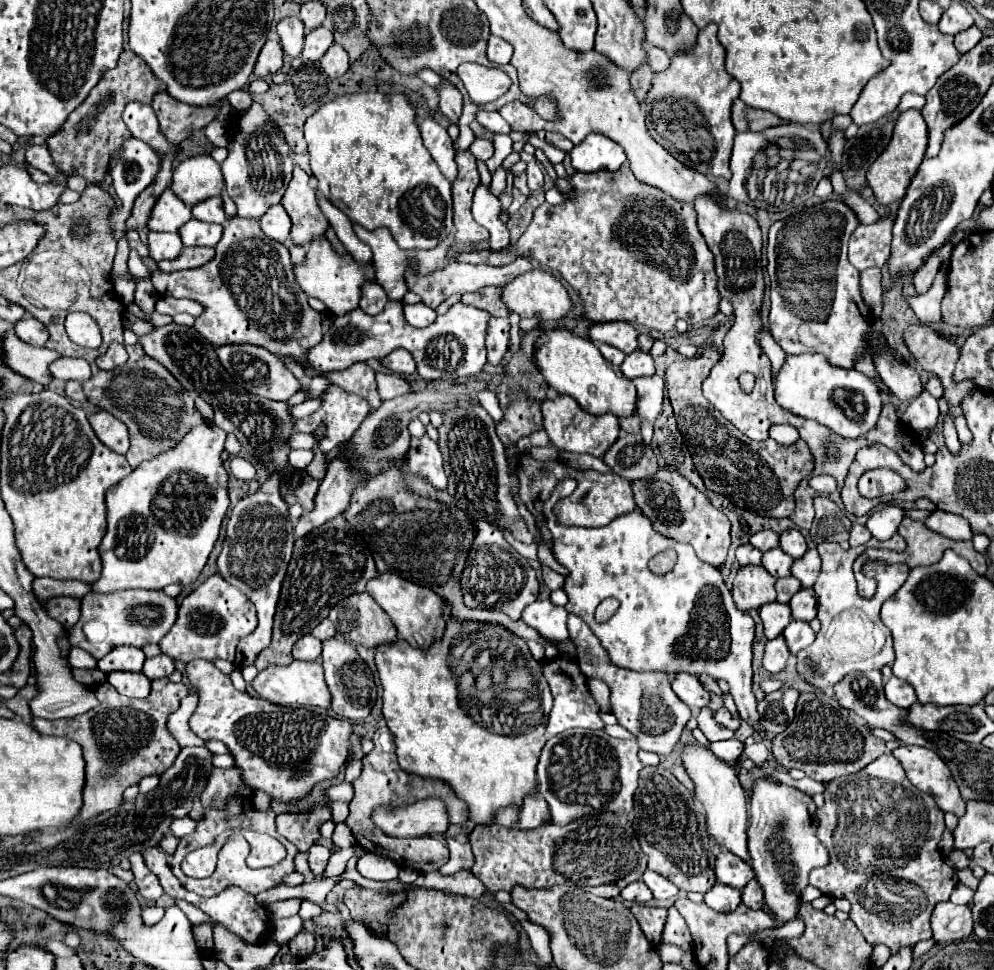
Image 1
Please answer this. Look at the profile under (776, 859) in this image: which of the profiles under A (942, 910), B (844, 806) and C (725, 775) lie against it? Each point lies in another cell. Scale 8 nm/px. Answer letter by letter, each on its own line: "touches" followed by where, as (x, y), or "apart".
A: apart
B: touches (821, 844)
C: touches (747, 829)

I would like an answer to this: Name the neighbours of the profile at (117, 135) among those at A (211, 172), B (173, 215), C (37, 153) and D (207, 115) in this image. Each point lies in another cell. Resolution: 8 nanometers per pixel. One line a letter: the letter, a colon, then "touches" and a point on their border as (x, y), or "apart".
A: apart
B: apart
C: touches (52, 161)
D: touches (155, 95)

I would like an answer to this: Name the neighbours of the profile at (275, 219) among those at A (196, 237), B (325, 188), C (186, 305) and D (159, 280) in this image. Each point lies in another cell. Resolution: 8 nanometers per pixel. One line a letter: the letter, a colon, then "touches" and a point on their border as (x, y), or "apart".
A: apart
B: apart
C: apart
D: touches (268, 236)

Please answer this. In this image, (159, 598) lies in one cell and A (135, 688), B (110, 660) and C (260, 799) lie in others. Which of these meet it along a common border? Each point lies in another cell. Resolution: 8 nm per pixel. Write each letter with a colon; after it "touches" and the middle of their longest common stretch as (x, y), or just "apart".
A: apart
B: touches (118, 646)
C: apart

